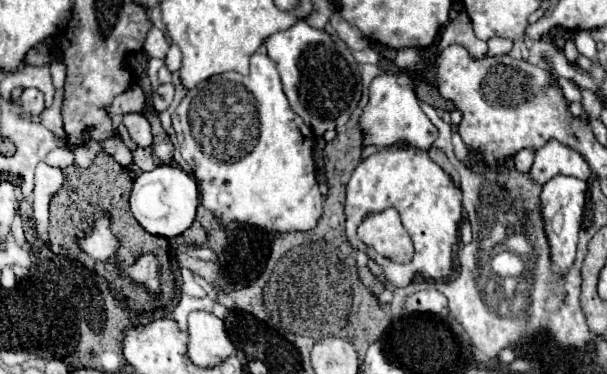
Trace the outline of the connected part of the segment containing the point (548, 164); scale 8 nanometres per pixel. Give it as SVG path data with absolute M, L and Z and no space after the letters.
M548 140L540 150L536 150L530 172L540 184L546 184L552 176L558 174L570 174L580 180L586 180L590 176L588 162L574 148L568 148L558 140Z

